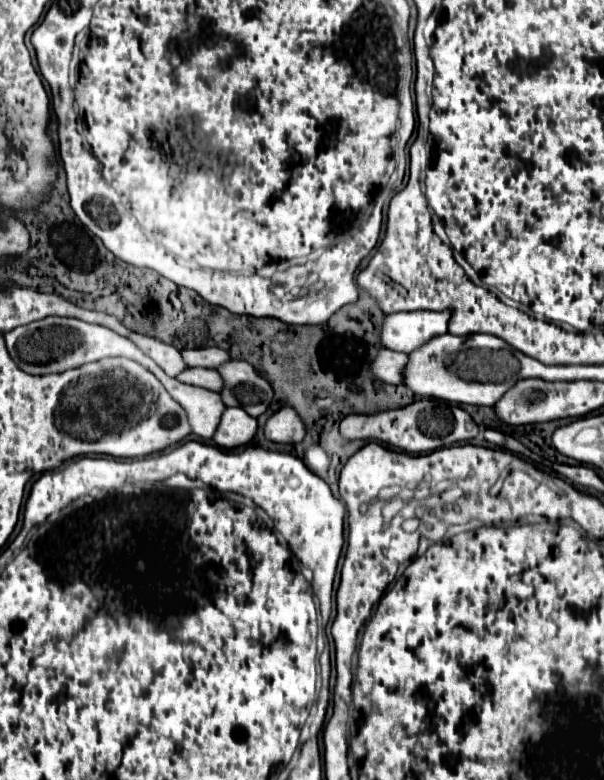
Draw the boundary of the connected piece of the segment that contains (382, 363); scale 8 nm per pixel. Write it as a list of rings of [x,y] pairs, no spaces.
[[[382,348],[378,360],[374,360],[374,374],[388,384],[404,382],[404,366],[408,364],[408,354]]]

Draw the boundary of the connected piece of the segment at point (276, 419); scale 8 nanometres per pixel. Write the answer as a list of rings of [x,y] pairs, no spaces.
[[[284,406],[266,422],[264,434],[272,442],[298,444],[306,436],[306,424],[292,406]]]

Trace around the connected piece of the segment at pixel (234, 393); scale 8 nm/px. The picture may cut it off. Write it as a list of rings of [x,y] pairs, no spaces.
[[[232,360],[222,364],[218,372],[224,376],[224,390],[220,394],[226,406],[244,408],[254,418],[268,410],[274,398],[274,390],[270,382],[254,370],[252,364]]]

